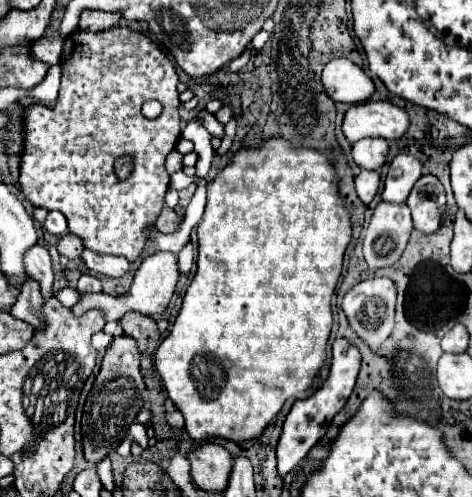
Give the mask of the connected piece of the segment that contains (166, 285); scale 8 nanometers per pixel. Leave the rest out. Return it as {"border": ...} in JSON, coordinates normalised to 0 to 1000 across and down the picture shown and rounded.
{"border":[[[328,507],[299,527],[294,543],[286,547],[286,559],[282,559],[282,571],[278,571],[278,584],[273,584],[269,596],[248,600],[248,596],[231,596],[231,592],[218,592],[218,588],[214,592],[172,592],[167,608],[159,616],[150,616],[150,628],[159,636],[167,636],[176,628],[210,620],[210,628],[222,636],[222,644],[252,644],[273,624],[299,628],[307,636],[333,636],[358,616],[362,596],[367,596],[371,575],[375,575],[375,563],[379,563],[375,515],[362,511],[362,507]]]}

